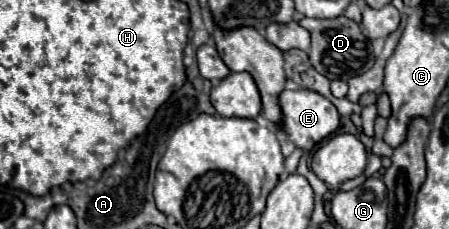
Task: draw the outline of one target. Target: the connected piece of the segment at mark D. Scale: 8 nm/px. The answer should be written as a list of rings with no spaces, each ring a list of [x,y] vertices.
[[[337,16],[331,20],[323,20],[323,18],[301,18],[299,24],[311,34],[311,48],[309,48],[309,62],[311,66],[321,72],[323,76],[327,76],[329,80],[343,80],[347,82],[353,76],[359,76],[361,72],[367,72],[373,62],[373,48],[371,48],[371,40],[363,34],[361,26],[353,20],[349,20],[347,16]]]

